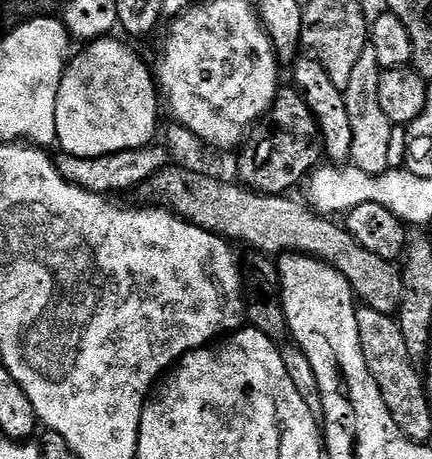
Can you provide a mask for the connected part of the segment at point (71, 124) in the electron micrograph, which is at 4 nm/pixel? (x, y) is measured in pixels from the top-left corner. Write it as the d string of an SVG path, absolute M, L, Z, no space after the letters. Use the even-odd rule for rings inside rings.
M114 37L98 38L91 41L79 55L72 56L73 61L68 62L64 68L63 77L57 91L57 145L63 148L62 152L68 157L100 157L106 153L116 153L126 149L140 149L142 145L152 144L155 133L155 124L159 121L161 113L161 97L157 92L157 81L150 68L143 66L141 58L137 57L125 44L113 39Z

